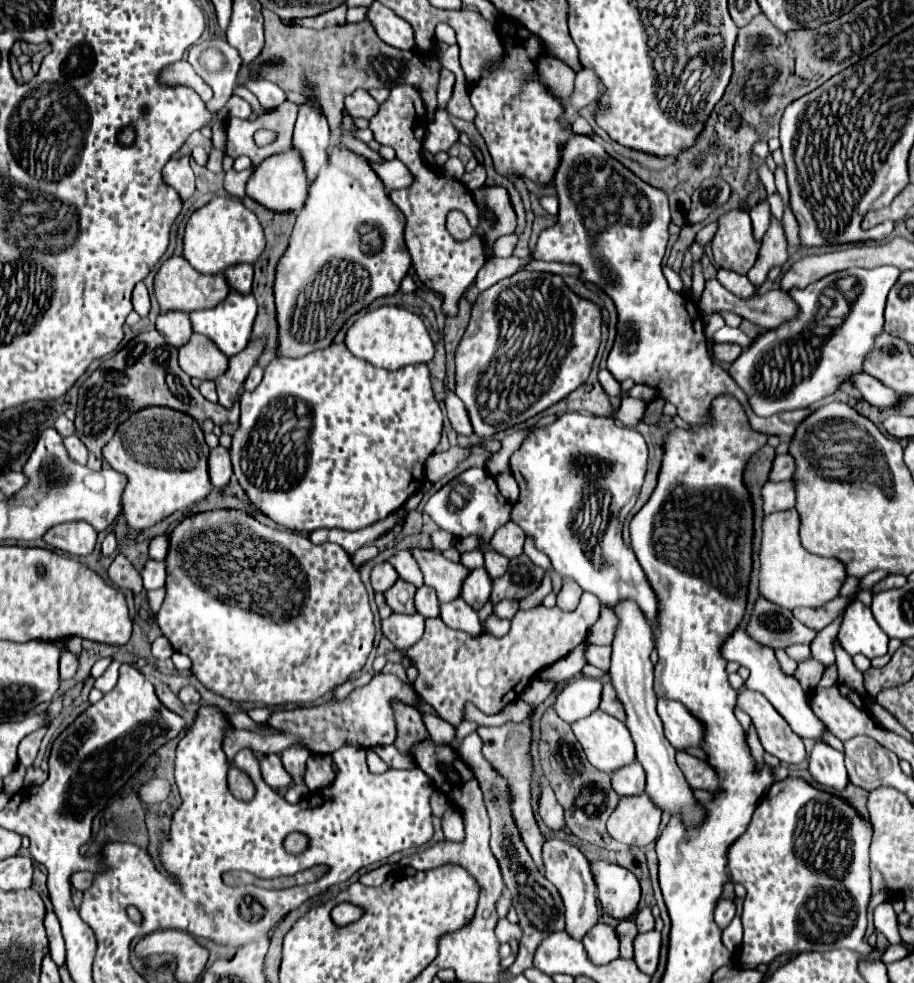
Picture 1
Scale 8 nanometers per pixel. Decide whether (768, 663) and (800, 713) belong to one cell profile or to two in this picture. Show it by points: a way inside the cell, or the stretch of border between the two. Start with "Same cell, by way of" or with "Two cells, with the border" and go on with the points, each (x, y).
Same cell, by way of (785, 688)

